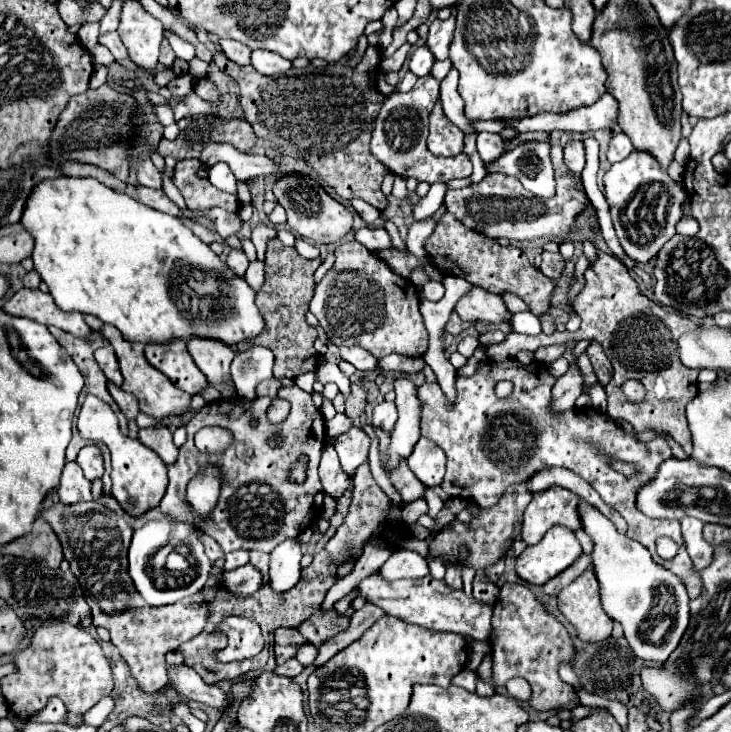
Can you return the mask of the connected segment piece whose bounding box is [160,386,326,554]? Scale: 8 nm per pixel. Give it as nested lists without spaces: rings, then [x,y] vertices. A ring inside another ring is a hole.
[[[298,386],[280,388],[278,396],[290,402],[290,414],[288,418],[276,426],[270,424],[266,418],[266,412],[272,404],[272,398],[258,398],[252,404],[246,404],[238,398],[230,400],[218,400],[212,404],[206,404],[200,412],[192,416],[188,422],[188,440],[180,448],[178,460],[174,466],[168,466],[168,490],[160,502],[160,510],[168,512],[172,516],[178,516],[180,520],[190,518],[190,506],[184,504],[186,484],[206,466],[206,464],[218,464],[222,468],[222,494],[220,500],[212,512],[210,522],[204,526],[206,534],[212,536],[224,552],[234,550],[260,550],[260,552],[272,552],[282,540],[298,538],[300,532],[310,528],[314,520],[320,516],[324,502],[324,490],[318,478],[318,464],[322,450],[326,446],[326,422],[322,412],[312,402],[312,396]],[[258,418],[258,426],[252,426],[250,420]],[[204,426],[220,426],[232,432],[234,440],[232,444],[218,454],[202,454],[194,446],[194,434]],[[272,434],[280,434],[282,440],[278,446],[270,446],[268,438]],[[308,454],[308,476],[304,484],[294,484],[288,478],[290,466],[298,460],[298,456]]]

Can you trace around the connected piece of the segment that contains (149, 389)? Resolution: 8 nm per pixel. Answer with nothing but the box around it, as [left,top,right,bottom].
[102,324,190,418]

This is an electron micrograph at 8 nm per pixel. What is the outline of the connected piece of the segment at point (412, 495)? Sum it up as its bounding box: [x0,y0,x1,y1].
[388,462,426,502]

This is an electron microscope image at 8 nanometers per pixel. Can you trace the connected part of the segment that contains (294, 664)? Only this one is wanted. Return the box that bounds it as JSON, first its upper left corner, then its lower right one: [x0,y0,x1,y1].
[274,658,304,678]

